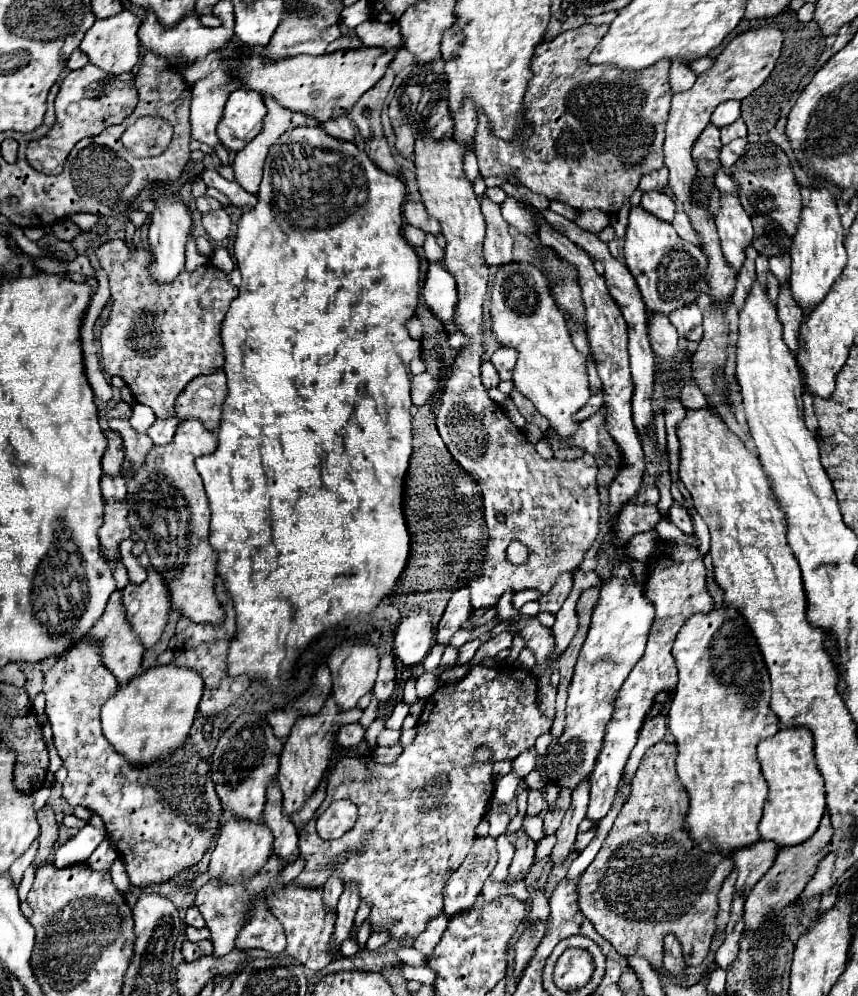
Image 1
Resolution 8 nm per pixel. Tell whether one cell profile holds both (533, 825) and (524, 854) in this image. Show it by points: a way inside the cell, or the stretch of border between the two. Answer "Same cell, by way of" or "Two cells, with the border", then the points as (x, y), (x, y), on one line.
Two cells, with the border (522, 831), (526, 833), (526, 835), (529, 835), (537, 843)

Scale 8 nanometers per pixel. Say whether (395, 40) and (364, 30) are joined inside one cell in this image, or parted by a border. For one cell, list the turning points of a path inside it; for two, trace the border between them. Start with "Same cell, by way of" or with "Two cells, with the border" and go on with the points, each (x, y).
Same cell, by way of (380, 33)

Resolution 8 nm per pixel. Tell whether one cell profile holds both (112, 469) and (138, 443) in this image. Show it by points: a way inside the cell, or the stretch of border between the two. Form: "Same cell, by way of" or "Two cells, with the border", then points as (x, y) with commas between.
Two cells, with the border (111, 418), (111, 421), (108, 423), (108, 427), (113, 432), (119, 434), (119, 436), (121, 437), (125, 449), (126, 459)

